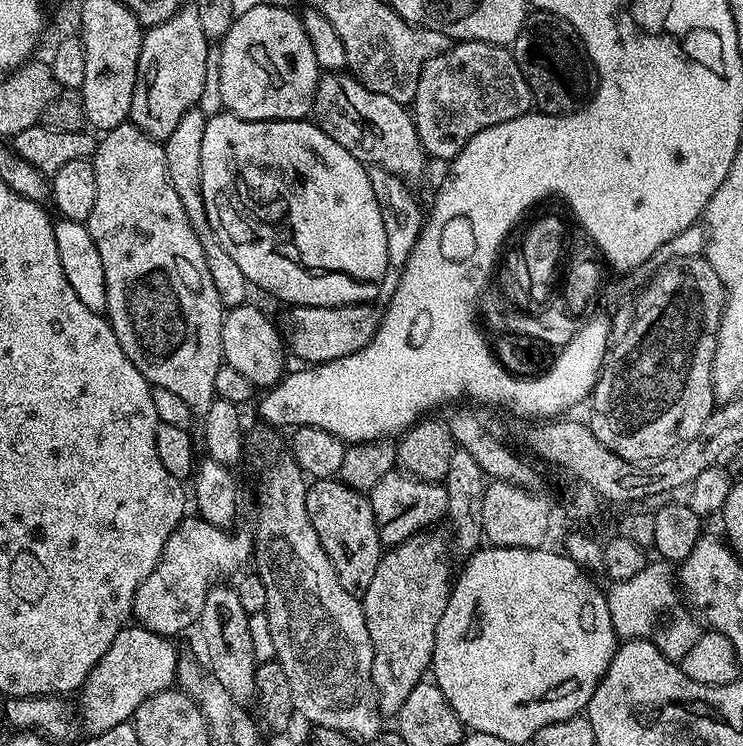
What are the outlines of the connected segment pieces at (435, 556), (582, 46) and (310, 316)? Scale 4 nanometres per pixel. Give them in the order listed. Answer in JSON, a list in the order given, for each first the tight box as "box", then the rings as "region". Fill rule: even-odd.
[{"box":[362,526,454,718],"region":[[[440,526],[426,528],[410,537],[406,543],[397,544],[391,550],[385,551],[380,557],[378,570],[374,570],[374,579],[370,581],[370,586],[376,586],[376,600],[362,600],[366,630],[376,634],[376,640],[372,644],[372,688],[376,692],[377,708],[388,718],[395,717],[400,711],[402,702],[406,702],[410,690],[425,679],[432,662],[438,622],[446,610],[450,589],[454,584],[454,572],[452,576],[452,568],[448,565],[452,556],[454,557],[454,552],[450,547],[449,533],[444,533],[442,529]],[[388,606],[398,610],[394,612],[394,618],[382,618],[378,614],[378,610]],[[404,612],[410,612],[410,620],[404,618]]]},{"box":[510,11,602,116],"region":[[[529,11],[518,38],[510,45],[510,51],[530,86],[533,105],[543,115],[571,116],[587,108],[602,82],[596,73],[589,45],[570,22],[552,12]]]},{"box":[286,302,381,366],"region":[[[368,302],[359,304],[335,304],[334,306],[310,306],[301,304],[293,307],[288,316],[286,344],[305,365],[315,366],[328,360],[337,360],[346,354],[362,350],[370,343],[380,325],[381,313],[372,309]]]}]

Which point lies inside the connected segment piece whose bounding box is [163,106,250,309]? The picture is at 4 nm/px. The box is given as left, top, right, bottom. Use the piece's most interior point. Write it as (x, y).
(183, 149)

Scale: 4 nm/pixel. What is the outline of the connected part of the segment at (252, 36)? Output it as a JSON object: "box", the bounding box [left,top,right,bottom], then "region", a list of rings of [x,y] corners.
{"box":[220,2,322,120],"region":[[[262,2],[250,10],[239,13],[232,21],[232,29],[222,41],[224,49],[220,52],[220,100],[225,104],[227,111],[234,116],[240,116],[243,120],[303,120],[312,111],[312,102],[316,98],[316,83],[320,81],[322,71],[314,58],[314,50],[310,38],[304,32],[304,26],[299,15],[287,12],[284,8],[279,8],[276,4]]]}

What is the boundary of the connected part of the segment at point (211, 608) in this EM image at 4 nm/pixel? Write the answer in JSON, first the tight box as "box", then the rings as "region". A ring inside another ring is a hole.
{"box":[198,585,257,705],"region":[[[215,585],[208,592],[198,621],[198,629],[200,628],[204,640],[206,656],[214,674],[213,679],[230,693],[235,705],[249,705],[256,697],[254,674],[257,665],[250,635],[249,613],[242,606],[235,587],[222,585]]]}

